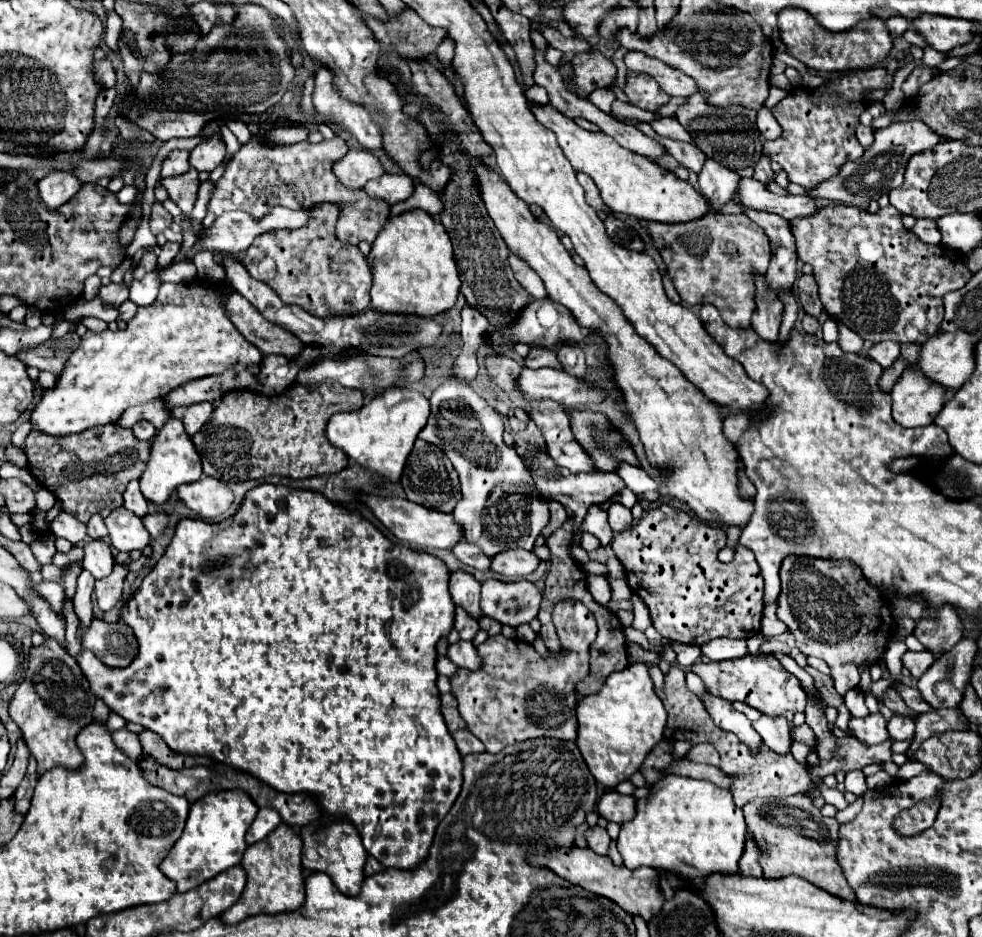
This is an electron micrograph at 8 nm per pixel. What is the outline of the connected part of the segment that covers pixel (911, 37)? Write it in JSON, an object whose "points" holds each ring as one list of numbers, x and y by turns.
{"points":[[909,25,908,29,903,33,902,38,911,45,918,46,922,49,928,46,928,43,926,43,924,38,914,29,914,27,912,27,912,25]]}

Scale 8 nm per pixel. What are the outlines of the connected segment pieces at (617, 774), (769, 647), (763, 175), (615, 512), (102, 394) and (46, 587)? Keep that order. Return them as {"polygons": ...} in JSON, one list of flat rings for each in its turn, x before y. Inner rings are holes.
{"polygons":[[[636,661,624,671,608,675,598,693,584,697,578,703,576,717,576,745,580,747,580,753,596,783,604,789,614,789,618,783,630,779,644,763,650,749,664,739,666,729,666,711,654,691,654,683,644,661]],[[771,639,764,642,760,647,760,655,771,653,772,651,780,651,785,655,789,655,790,649,787,644]],[[762,155,762,159,756,163,752,177,758,179,762,185,774,183,774,173,772,173,772,169,770,169,770,159,768,159,766,155]],[[618,503,608,507,608,521,610,521,610,527,614,533,626,531,626,527,632,527,632,523,634,523,630,509,624,505,618,505]],[[206,281,162,283,156,301,148,307,138,307,138,313,134,315,134,319,128,321,126,329,118,329,118,331,106,329,102,333,88,331,82,337,80,347,66,361,64,371,58,377,56,385,52,389,42,391,40,403,30,413,32,429,42,431,54,439,62,439,62,435,74,435,90,427,116,423,130,405,140,405,160,395,168,395,168,391,174,391,176,387,188,381,222,373,224,369,230,369,240,361,258,367,262,355,254,345,250,345,238,333,238,329,226,317,220,291,214,287,200,287,200,285,212,285,212,283]],[[40,581,40,583,34,585,34,591,38,591,38,595,42,595,42,599,46,599,46,603,50,603,50,607,54,607,54,611,58,611,58,617,64,619,62,607,64,607,64,603,68,603,72,599,68,599,62,583,58,583,58,581]]]}

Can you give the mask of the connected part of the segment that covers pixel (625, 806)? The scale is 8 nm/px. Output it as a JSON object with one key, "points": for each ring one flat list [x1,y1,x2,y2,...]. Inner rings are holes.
{"points":[[606,791,598,801,598,813,608,821,618,825,632,821,636,815,636,799,632,795,620,795,616,791]]}

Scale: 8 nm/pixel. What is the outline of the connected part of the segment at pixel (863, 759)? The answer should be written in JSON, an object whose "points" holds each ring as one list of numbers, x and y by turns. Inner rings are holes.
{"points":[[808,699,808,705,806,705,806,725,810,725,810,729,816,733,816,739,818,739,818,747,816,747,816,753,818,753,818,759,820,763,818,765,810,765,810,779,812,779,812,785,810,785,810,791,804,791,804,795,812,795,812,791,816,789,816,785,830,773,834,771,852,771,852,769,862,769,870,763,880,763,880,761,890,761,892,759,892,751,890,751,890,739,886,743,880,743,880,745,864,745,860,743,856,737,834,737,830,727,826,725,826,717,824,713,812,703,812,699]]}

